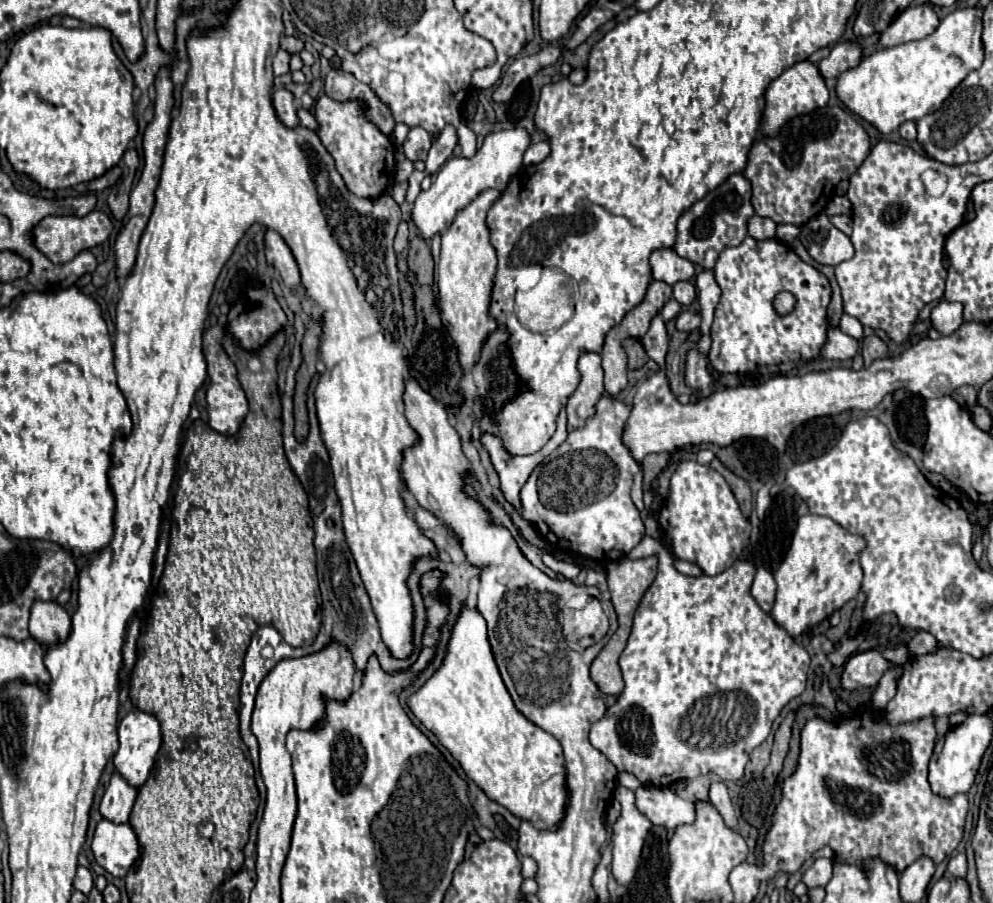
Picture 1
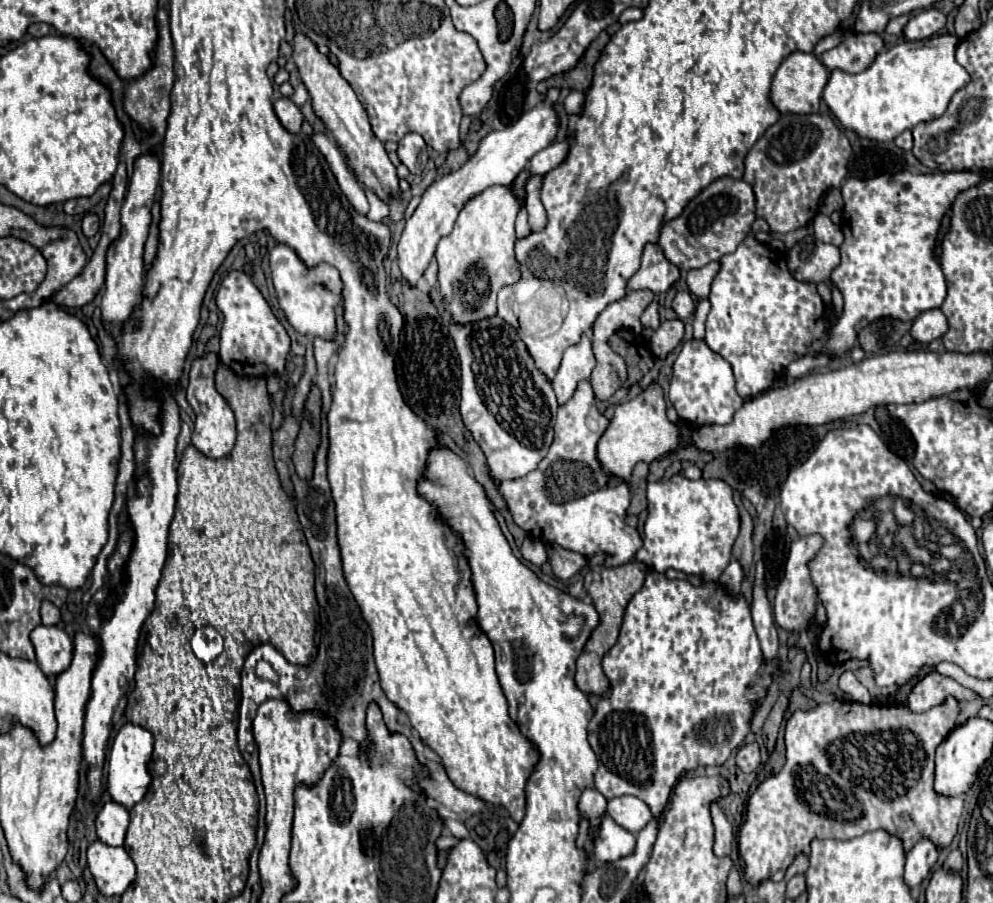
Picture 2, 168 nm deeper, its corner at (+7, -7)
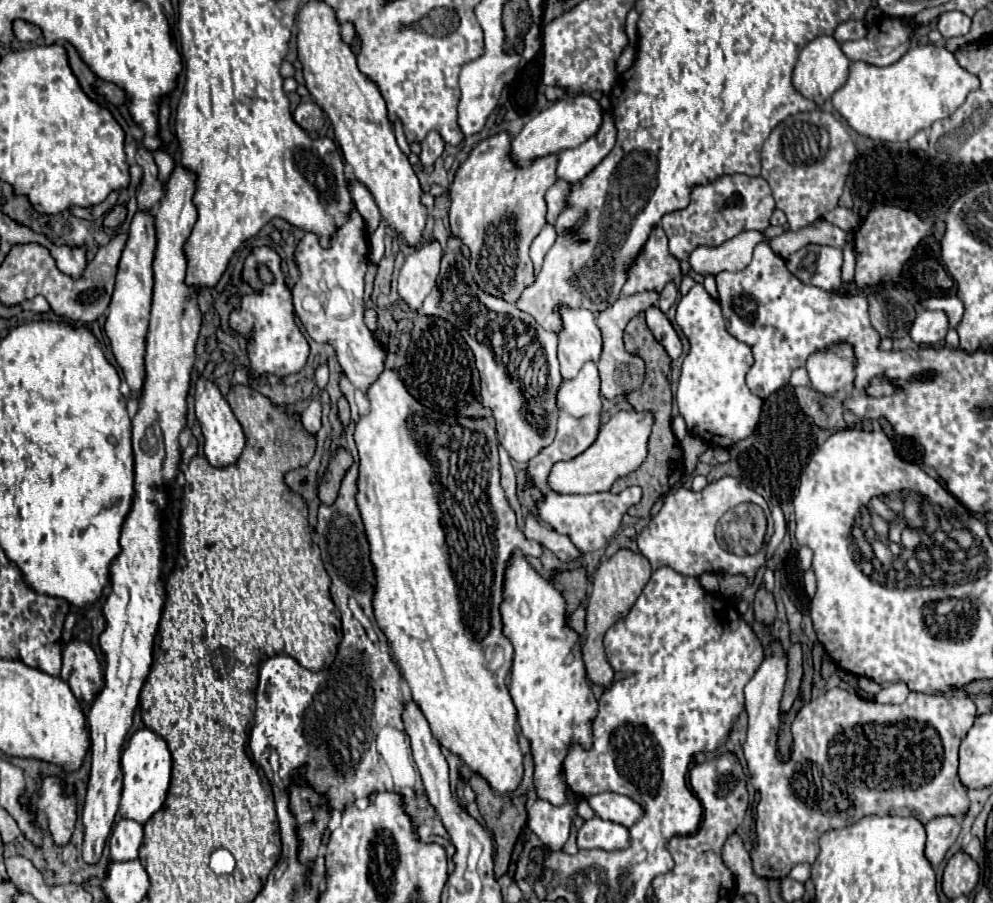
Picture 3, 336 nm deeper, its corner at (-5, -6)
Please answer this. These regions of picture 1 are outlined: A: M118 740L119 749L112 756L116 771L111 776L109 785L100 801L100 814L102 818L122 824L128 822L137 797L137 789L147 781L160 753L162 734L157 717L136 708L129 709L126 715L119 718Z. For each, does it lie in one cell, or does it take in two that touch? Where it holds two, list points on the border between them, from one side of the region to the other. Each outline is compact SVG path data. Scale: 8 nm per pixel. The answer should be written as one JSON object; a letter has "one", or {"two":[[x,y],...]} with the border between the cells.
{"A":{"two":[[116,771],[127,780],[137,788]]}}

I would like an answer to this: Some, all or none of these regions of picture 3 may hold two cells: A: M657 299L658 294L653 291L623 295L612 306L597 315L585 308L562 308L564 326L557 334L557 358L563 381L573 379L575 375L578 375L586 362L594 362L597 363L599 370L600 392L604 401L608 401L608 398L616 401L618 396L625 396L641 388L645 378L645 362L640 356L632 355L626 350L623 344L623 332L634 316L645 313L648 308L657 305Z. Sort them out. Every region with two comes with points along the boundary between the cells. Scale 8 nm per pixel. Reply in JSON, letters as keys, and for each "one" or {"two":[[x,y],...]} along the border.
{"A":{"two":[[596,315],[595,323],[601,334],[602,341],[602,349],[597,363]]}}

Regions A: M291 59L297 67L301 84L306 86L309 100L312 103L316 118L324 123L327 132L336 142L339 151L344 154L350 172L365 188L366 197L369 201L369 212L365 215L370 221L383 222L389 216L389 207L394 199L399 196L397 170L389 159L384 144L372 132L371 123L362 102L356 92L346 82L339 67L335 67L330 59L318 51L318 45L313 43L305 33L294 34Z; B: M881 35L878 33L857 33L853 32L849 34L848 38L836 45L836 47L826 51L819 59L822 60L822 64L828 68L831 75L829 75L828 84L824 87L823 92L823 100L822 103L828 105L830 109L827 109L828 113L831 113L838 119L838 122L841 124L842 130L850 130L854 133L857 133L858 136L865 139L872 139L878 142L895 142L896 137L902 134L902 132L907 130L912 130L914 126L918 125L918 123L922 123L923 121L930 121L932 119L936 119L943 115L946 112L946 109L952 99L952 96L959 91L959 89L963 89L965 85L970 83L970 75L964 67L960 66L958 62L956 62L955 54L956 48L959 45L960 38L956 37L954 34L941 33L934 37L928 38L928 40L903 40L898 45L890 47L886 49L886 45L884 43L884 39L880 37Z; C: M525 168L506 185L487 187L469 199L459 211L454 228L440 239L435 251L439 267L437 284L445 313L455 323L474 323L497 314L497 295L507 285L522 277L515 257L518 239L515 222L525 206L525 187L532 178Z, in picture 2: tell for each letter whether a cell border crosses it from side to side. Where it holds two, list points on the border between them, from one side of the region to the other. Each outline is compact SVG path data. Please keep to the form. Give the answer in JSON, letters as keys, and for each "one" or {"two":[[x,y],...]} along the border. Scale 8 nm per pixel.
{"A":{"two":[[365,189],[367,188],[374,192],[387,204]]},"B":{"two":[[886,49],[881,51],[864,70],[852,73],[835,68],[831,72]]},"C":"one"}

